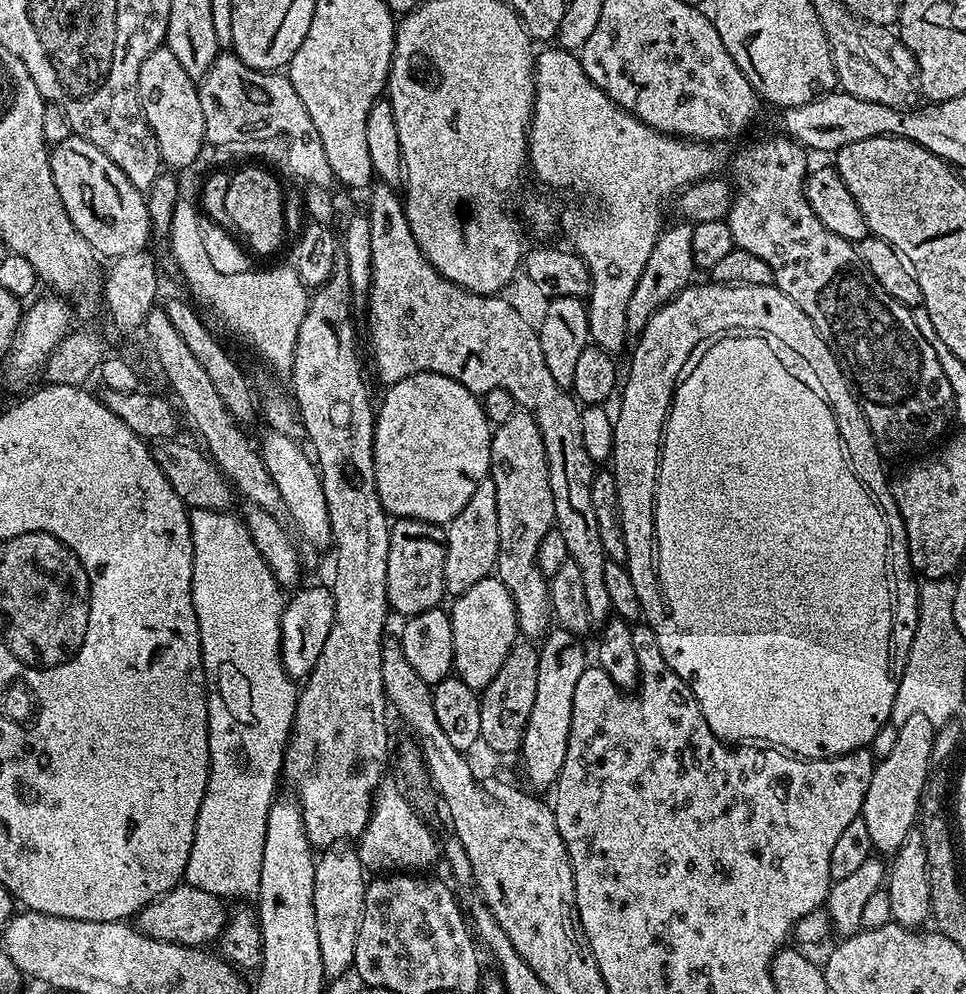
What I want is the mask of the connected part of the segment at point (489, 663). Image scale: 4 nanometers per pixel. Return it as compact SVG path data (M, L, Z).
M495 575L474 582L470 590L459 593L450 607L452 629L454 630L455 675L466 686L482 690L494 682L494 674L502 670L506 654L510 654L513 644L518 640L516 607L508 587Z

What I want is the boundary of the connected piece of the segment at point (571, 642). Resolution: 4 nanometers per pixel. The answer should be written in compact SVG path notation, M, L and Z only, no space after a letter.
M556 626L543 637L538 651L538 690L534 700L534 710L524 729L520 755L524 758L524 768L529 780L536 786L553 785L565 761L569 728L574 710L574 690L585 679L584 643L581 637Z

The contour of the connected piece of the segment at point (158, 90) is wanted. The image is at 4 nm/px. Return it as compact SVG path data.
M166 46L156 48L154 54L150 54L150 58L146 58L146 62L142 62L142 70L140 71L140 105L150 130L154 130L154 138L158 138L161 161L172 170L188 168L192 163L196 164L200 159L200 151L206 145L204 138L206 134L206 118L202 118L200 90L197 81L192 80L190 74L186 74L186 70L182 70L182 65L178 62L178 58L174 58L173 52Z

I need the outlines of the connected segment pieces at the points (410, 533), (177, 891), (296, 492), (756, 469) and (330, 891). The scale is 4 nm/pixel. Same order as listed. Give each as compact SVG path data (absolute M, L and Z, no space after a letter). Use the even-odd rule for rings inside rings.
M400 518L391 525L390 550L388 551L388 608L396 611L400 618L417 616L431 608L441 607L440 599L446 596L444 587L445 540L446 532L441 525L428 524L424 520Z
M181 882L170 889L165 896L147 904L135 917L135 927L150 938L162 942L174 942L187 948L200 948L219 941L230 919L229 909L224 909L225 901L206 890L198 890L187 882Z
M268 430L258 442L260 457L268 473L274 478L274 486L278 486L281 505L292 515L297 528L308 540L307 543L317 550L323 550L332 544L332 523L330 510L326 510L326 490L322 490L319 467L313 457L308 456L292 441L293 437L285 432Z
M696 282L683 288L670 303L663 304L648 319L648 324L637 340L640 341L637 342L636 349L632 352L632 361L628 364L628 381L625 384L623 381L622 391L619 393L619 396L621 395L620 413L617 411L614 416L616 429L610 457L610 471L618 482L618 506L620 507L622 534L626 542L626 554L628 555L626 567L630 574L630 582L634 582L643 623L656 631L658 646L662 649L662 658L666 658L670 670L674 670L678 674L678 678L682 678L682 682L686 682L690 686L690 690L706 718L706 726L710 726L710 730L721 742L763 742L767 747L799 756L801 760L833 760L835 756L845 756L848 752L857 752L859 748L868 748L874 734L878 734L884 724L889 723L892 719L894 698L898 694L902 670L908 661L908 651L914 638L920 593L917 581L912 581L914 569L908 557L904 523L892 497L889 477L884 477L885 461L876 448L876 439L872 437L872 431L868 429L864 411L860 409L857 393L832 345L824 341L822 334L818 334L814 322L810 322L810 318L806 318L806 314L802 314L802 310L798 310L798 306L794 306L794 302L790 302L790 298L786 294L782 294L780 288L772 284L742 286L741 284L714 284L711 282L705 282L705 284ZM664 412L672 412L672 424L668 424L668 456L664 456L664 472L660 472L660 580L664 580L664 596L668 596L668 604L672 604L672 612L668 616L664 616L664 604L660 604L660 596L656 596L656 580L652 580L652 484L656 471L656 452L662 439L661 421L664 418ZM724 492L744 493L741 494L740 500L732 501L724 500ZM748 492L765 492L768 495L768 508L752 508L752 496Z
M352 846L329 851L325 856L328 856L325 860L317 861L314 874L314 922L318 922L318 950L322 950L324 975L332 978L354 965L354 950L364 913L366 869Z

